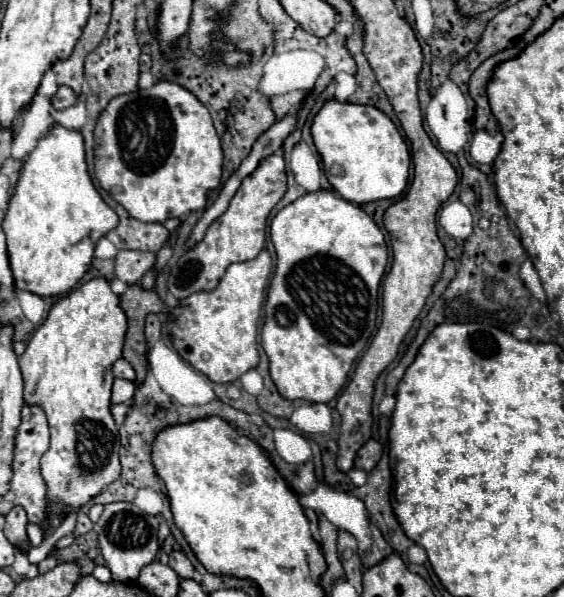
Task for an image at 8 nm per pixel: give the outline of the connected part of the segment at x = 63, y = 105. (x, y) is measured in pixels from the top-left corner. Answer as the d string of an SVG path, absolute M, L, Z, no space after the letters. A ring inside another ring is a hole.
M61 85L61 87L59 87L59 91L57 91L57 95L53 97L53 107L55 107L55 109L67 109L67 107L75 105L77 101L79 101L77 93L73 93L73 89L71 89L71 87Z

